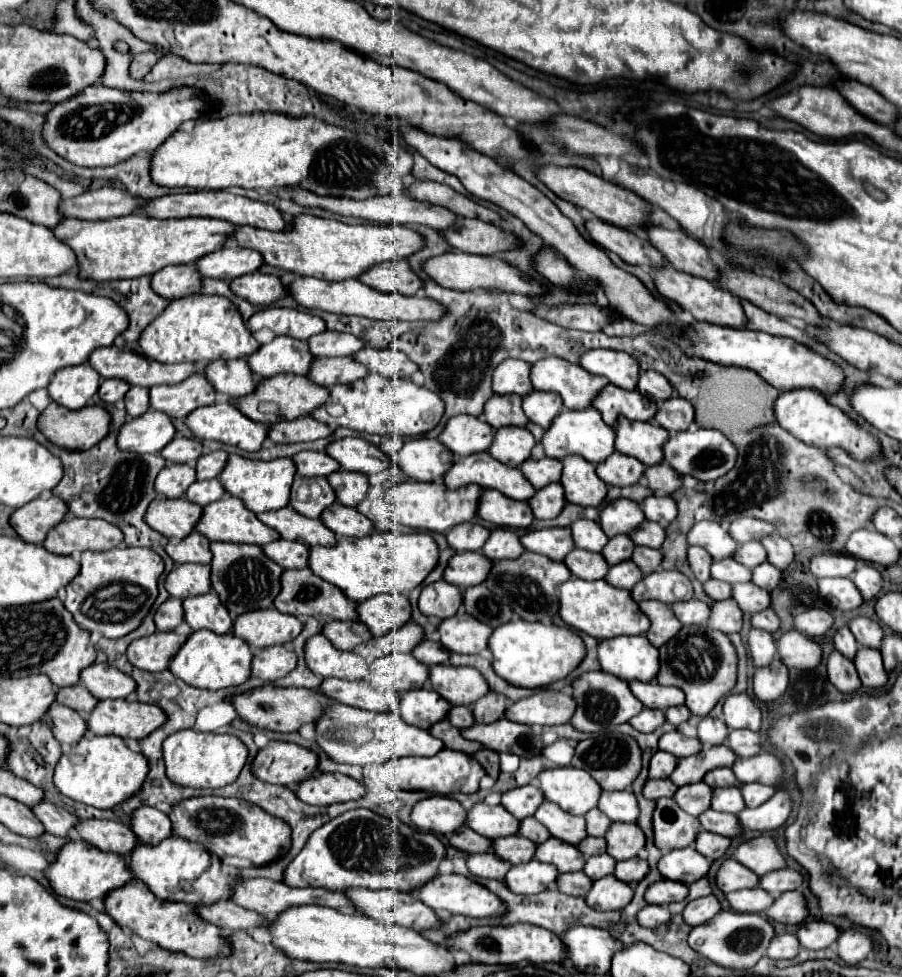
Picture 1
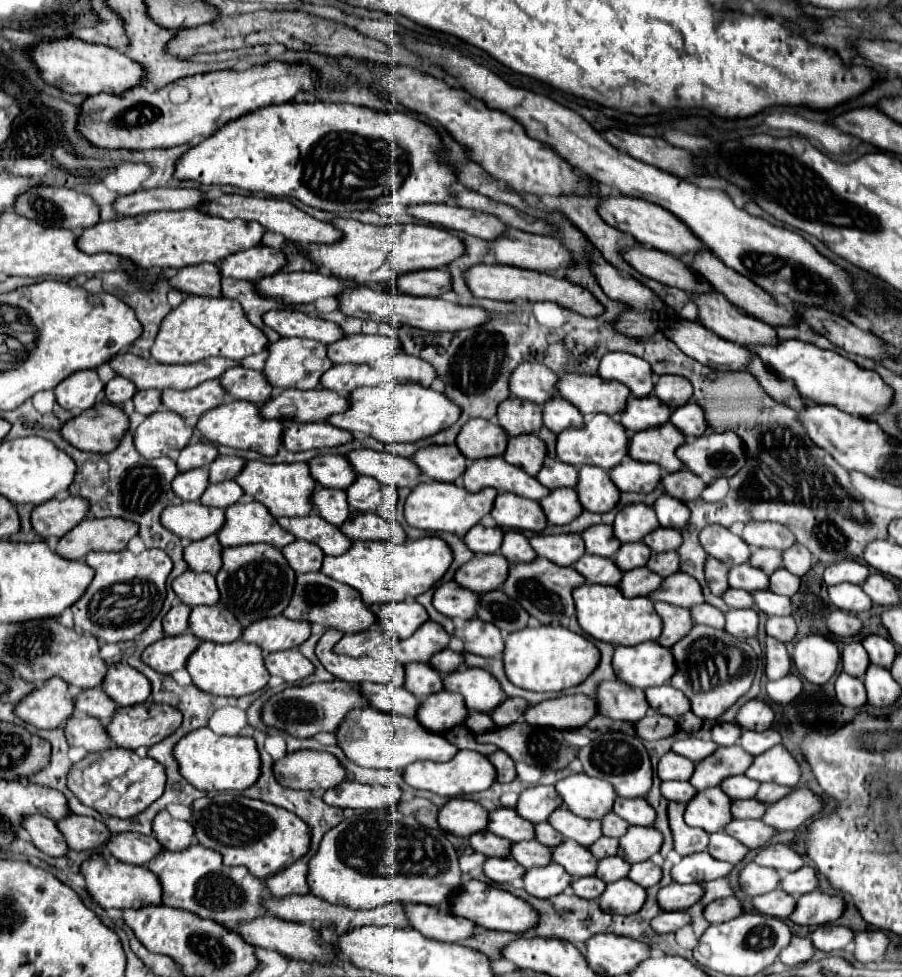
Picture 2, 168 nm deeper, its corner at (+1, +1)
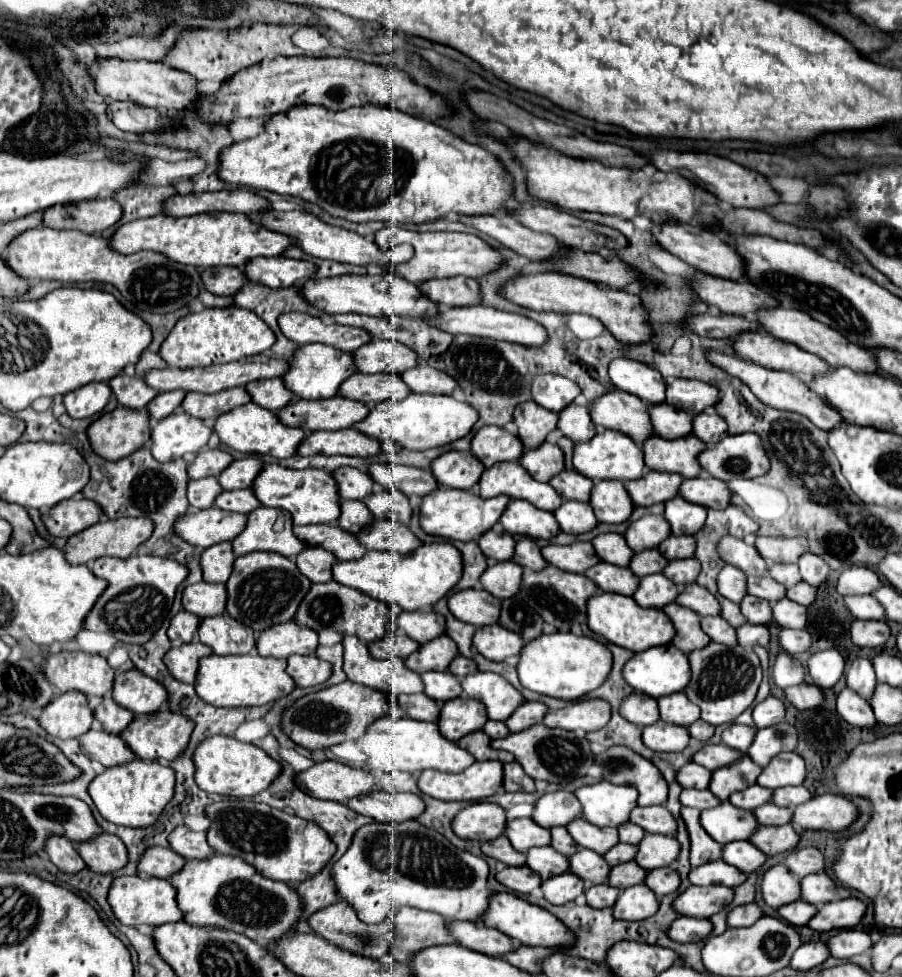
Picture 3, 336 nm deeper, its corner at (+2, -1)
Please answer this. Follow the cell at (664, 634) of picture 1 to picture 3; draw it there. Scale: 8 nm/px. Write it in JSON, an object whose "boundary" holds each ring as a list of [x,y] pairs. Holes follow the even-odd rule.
{"boundary":[[[667,604],[667,608],[663,608],[663,612],[673,620],[675,628],[677,628],[677,636],[671,642],[673,646],[677,646],[679,650],[683,650],[685,654],[705,648],[711,638],[703,632],[701,624],[699,624],[699,614],[693,610],[687,610],[685,606],[679,604]]]}

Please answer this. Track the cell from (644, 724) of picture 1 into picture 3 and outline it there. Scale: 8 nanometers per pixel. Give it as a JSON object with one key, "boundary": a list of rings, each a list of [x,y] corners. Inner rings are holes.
{"boundary":[[[661,720],[643,728],[643,742],[655,752],[681,752],[689,746],[689,738],[687,728],[675,728],[675,724],[663,724]]]}

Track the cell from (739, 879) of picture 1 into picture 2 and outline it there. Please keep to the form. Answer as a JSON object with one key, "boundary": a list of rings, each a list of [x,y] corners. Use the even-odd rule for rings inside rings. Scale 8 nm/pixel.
{"boundary":[[[750,862],[740,870],[738,884],[744,894],[756,896],[756,894],[776,890],[780,884],[780,876],[772,868],[762,868],[762,866],[756,866],[754,862]]]}

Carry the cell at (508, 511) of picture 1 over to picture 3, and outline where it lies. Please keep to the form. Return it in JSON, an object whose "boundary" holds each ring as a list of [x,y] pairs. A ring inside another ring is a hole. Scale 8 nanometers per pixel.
{"boundary":[[[513,500],[501,516],[503,528],[513,536],[551,540],[559,534],[559,522],[551,512],[543,512],[525,500]]]}

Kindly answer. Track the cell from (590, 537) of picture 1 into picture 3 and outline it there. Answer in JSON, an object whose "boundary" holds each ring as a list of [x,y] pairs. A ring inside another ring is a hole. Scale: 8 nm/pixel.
{"boundary":[[[599,534],[593,540],[593,546],[597,550],[597,556],[603,562],[615,564],[615,566],[629,566],[631,558],[633,558],[633,550],[627,546],[625,538],[621,534]]]}

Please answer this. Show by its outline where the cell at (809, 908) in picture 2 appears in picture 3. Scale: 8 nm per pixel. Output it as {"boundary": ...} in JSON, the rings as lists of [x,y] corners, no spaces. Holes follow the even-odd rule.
{"boundary":[[[847,898],[837,900],[819,906],[817,916],[809,922],[809,926],[817,932],[831,932],[831,930],[849,930],[855,928],[863,914],[867,910],[867,904],[859,898]]]}

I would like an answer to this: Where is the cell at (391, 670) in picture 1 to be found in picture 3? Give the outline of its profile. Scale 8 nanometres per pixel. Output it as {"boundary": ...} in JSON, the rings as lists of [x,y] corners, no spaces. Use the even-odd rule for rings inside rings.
{"boundary":[[[425,672],[421,678],[425,682],[425,694],[437,702],[447,702],[463,692],[459,678],[451,676],[451,672]]]}

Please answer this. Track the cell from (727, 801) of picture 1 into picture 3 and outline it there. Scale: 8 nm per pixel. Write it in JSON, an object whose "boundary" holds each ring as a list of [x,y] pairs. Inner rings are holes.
{"boundary":[[[765,804],[763,808],[755,810],[755,816],[761,824],[773,824],[773,826],[783,826],[783,824],[791,824],[793,818],[793,810],[791,808],[781,808],[775,804]]]}

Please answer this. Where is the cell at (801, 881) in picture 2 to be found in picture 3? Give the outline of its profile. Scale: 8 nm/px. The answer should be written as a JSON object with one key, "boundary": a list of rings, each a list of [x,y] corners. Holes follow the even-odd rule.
{"boundary":[[[825,872],[805,876],[801,880],[801,892],[803,892],[803,900],[809,904],[815,904],[815,906],[853,896],[849,888],[837,886],[837,882]]]}

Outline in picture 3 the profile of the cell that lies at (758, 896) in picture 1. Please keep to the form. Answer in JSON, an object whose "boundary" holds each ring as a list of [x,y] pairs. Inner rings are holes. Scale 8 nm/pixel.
{"boundary":[[[797,900],[795,904],[787,904],[783,908],[779,908],[779,914],[793,926],[807,926],[811,916],[815,916],[817,906],[805,902],[805,900]]]}

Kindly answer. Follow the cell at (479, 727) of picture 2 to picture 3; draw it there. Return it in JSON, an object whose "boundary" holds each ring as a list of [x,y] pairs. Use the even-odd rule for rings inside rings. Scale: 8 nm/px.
{"boundary":[[[489,720],[483,726],[483,732],[487,732],[491,738],[505,738],[505,736],[509,736],[507,724],[505,722],[493,722],[493,720]]]}

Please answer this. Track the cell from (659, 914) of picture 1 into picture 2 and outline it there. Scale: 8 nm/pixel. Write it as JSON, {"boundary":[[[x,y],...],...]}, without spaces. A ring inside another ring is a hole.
{"boundary":[[[660,912],[658,916],[654,916],[650,920],[650,926],[658,934],[666,934],[666,932],[676,932],[678,928],[686,926],[688,922],[690,922],[690,916],[686,912]]]}

